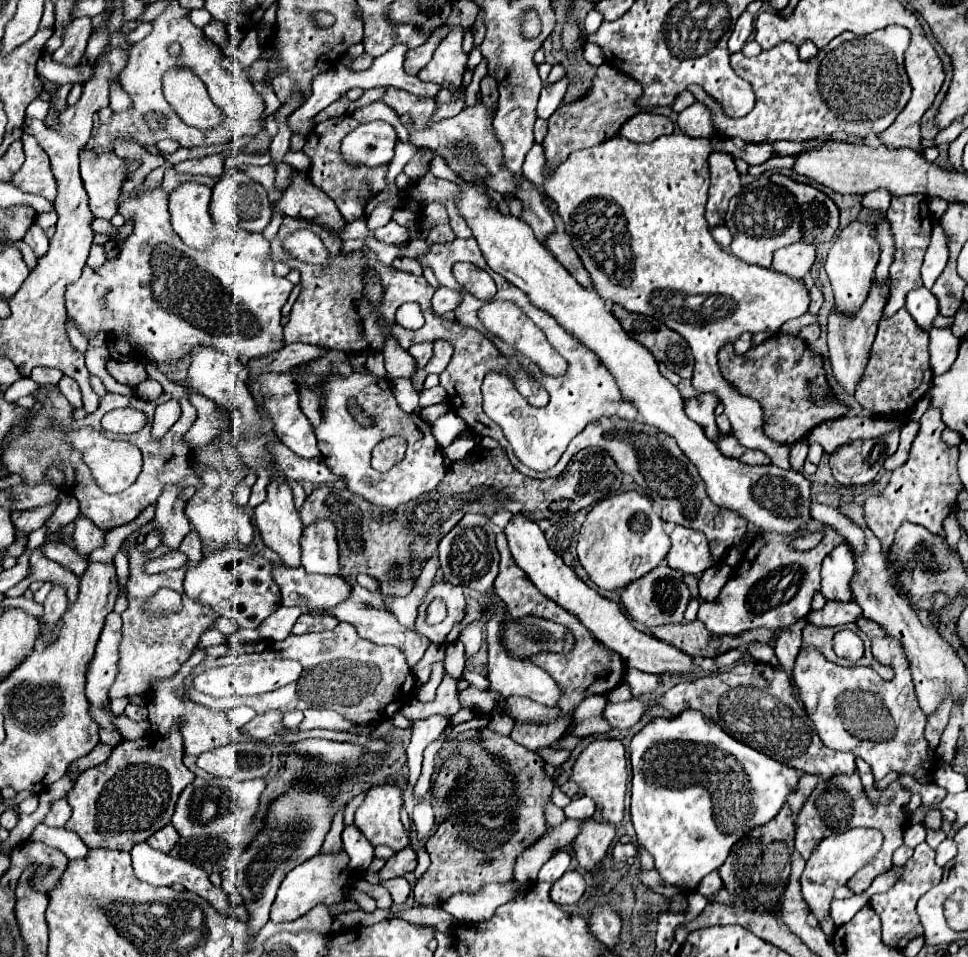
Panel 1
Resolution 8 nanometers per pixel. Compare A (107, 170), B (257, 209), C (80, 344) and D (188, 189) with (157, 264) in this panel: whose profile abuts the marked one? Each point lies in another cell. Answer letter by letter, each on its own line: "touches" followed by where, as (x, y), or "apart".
A: touches (119, 204)
B: touches (239, 226)
C: touches (77, 325)
D: touches (181, 238)

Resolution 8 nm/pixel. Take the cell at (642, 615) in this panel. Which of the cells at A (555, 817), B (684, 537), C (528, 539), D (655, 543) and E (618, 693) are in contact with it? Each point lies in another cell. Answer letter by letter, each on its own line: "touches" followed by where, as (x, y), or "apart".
A: apart
B: touches (674, 569)
C: touches (625, 612)
D: touches (640, 577)
E: apart

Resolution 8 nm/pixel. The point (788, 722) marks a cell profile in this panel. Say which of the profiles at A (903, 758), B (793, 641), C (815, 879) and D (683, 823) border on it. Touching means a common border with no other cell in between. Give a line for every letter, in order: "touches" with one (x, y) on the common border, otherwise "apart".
A: touches (819, 736)
B: touches (785, 671)
C: apart
D: touches (739, 740)

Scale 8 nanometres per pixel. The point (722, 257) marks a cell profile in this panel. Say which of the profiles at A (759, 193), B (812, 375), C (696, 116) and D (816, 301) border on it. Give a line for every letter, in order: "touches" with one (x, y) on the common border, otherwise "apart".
A: touches (748, 261)
B: touches (747, 397)
C: touches (696, 137)
D: touches (809, 301)

